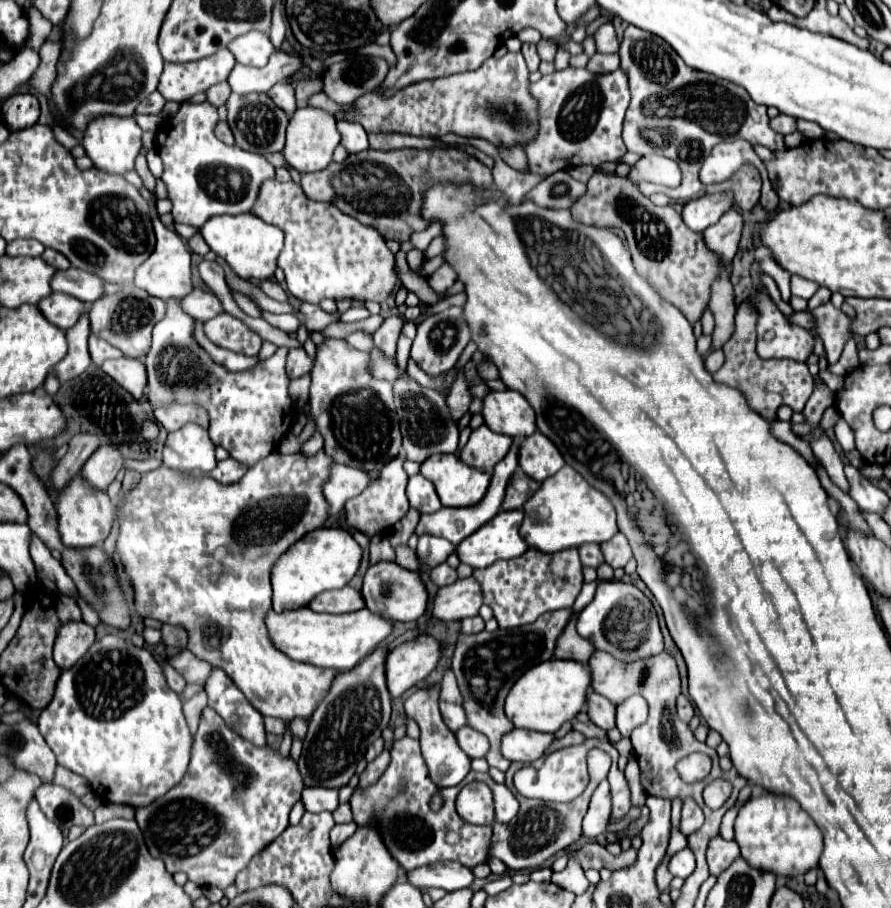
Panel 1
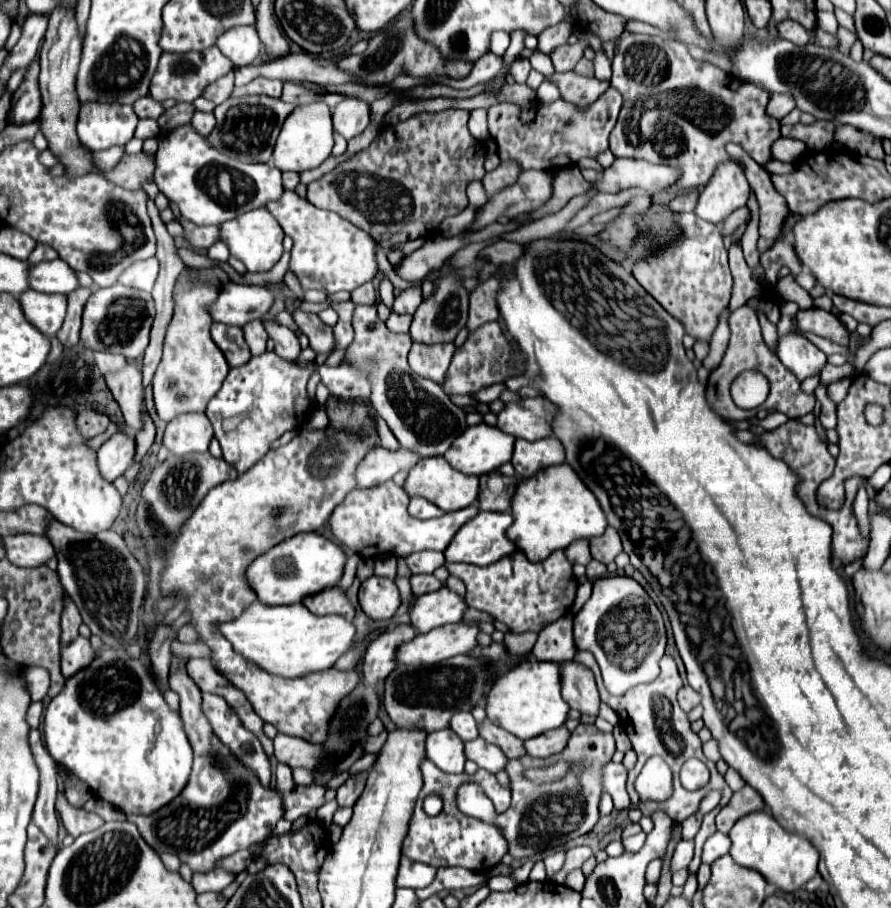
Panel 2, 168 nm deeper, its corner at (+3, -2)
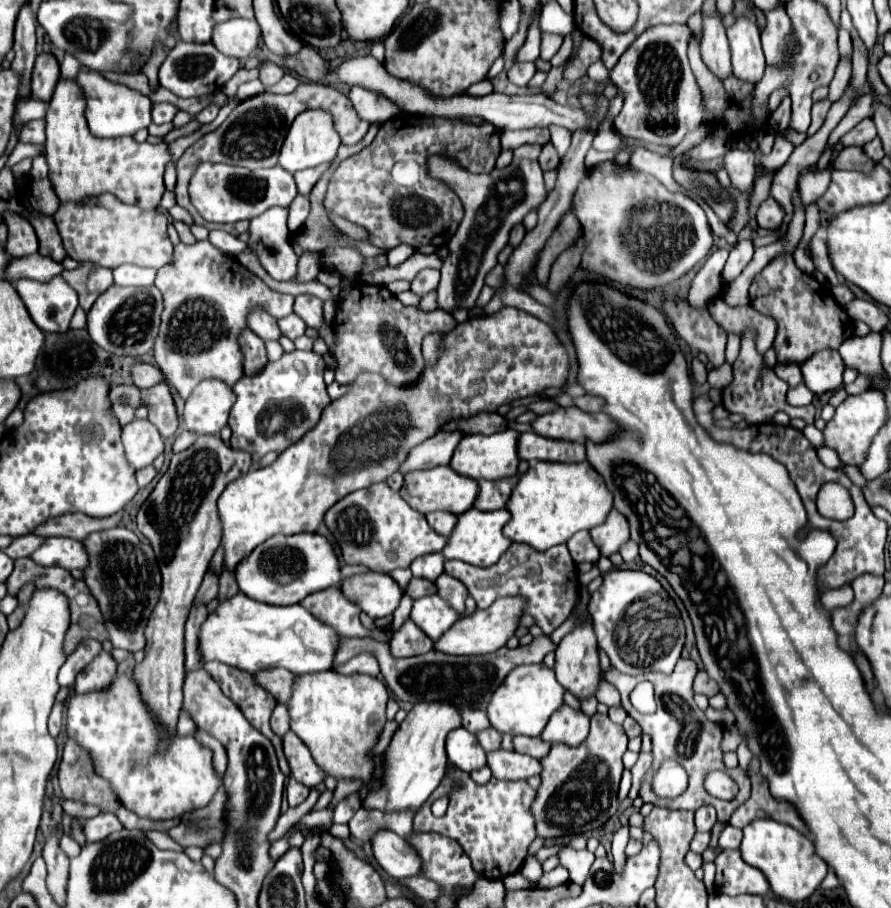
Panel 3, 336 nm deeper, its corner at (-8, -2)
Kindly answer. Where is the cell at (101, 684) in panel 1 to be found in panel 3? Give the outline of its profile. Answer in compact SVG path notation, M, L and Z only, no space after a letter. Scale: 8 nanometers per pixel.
M116 675L116 681L102 693L72 695L68 699L68 719L66 729L72 739L76 739L84 749L90 751L96 771L112 783L122 805L136 813L138 817L148 819L172 819L188 811L202 809L212 801L220 789L220 779L212 765L212 751L200 745L194 737L174 737L168 741L160 725L146 711L146 705L140 699L136 681L126 675Z

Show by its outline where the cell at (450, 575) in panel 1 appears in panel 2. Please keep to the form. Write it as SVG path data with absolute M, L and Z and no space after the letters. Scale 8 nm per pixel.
M413 575L411 577L411 589L417 597L423 593L429 593L429 591L437 591L441 587L443 587L443 583L435 575Z

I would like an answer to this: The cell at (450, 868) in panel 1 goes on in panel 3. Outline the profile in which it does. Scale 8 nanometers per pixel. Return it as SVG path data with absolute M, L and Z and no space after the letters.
M376 831L372 837L372 855L392 879L416 877L420 873L420 859L416 857L416 851L394 831Z

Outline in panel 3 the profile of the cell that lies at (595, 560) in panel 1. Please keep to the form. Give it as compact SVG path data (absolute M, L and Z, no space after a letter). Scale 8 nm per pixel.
M588 531L574 533L566 545L568 545L568 551L570 551L574 563L582 563L582 561L594 563L600 557L600 551L596 549L596 545L594 545L594 541L592 541Z

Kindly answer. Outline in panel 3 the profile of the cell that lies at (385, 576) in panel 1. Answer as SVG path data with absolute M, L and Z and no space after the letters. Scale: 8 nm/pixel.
M366 571L344 579L342 593L372 619L394 613L402 599L402 589L398 587L398 583L390 575L376 571Z

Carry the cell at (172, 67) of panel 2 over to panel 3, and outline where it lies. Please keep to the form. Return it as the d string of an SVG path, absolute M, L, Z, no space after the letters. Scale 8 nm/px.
M178 41L174 49L168 53L166 61L160 67L158 81L166 89L170 89L178 97L202 97L216 93L224 87L224 83L240 69L240 61L236 57L228 57L220 53L212 43L184 43Z

